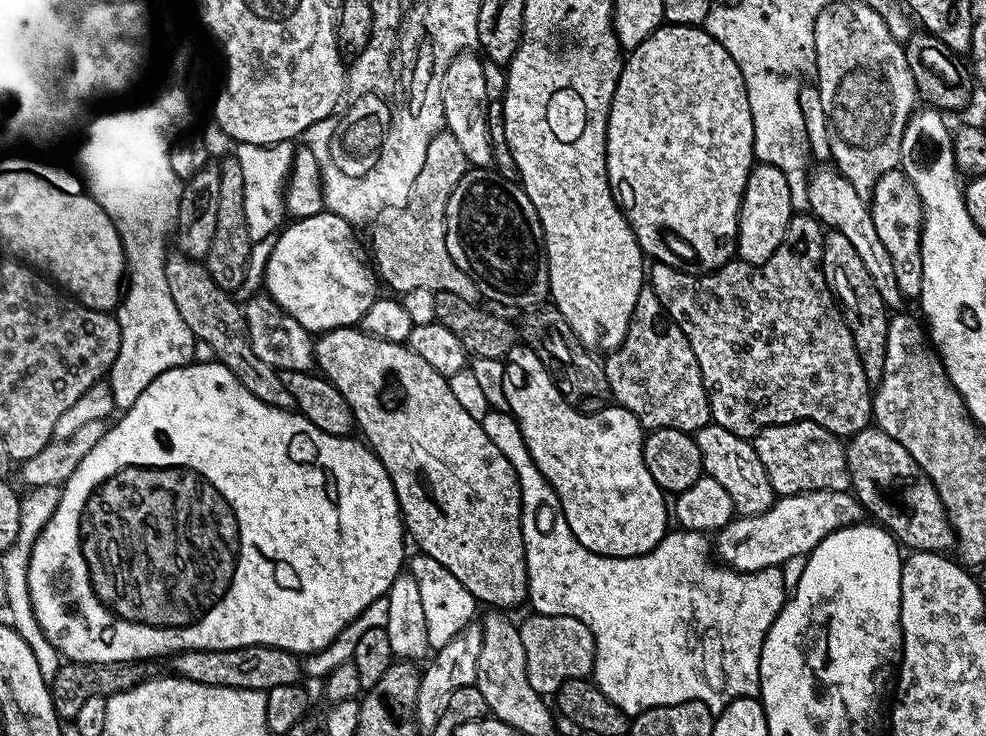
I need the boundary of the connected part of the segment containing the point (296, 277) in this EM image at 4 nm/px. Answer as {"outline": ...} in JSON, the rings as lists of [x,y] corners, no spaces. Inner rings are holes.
{"outline":[[[327,210],[310,218],[293,219],[291,223],[275,237],[273,252],[264,270],[262,284],[268,287],[265,288],[267,295],[313,334],[359,325],[366,310],[370,310],[370,306],[378,299],[378,276],[373,265],[366,259],[365,249],[363,252],[356,241],[357,229],[346,218]]]}

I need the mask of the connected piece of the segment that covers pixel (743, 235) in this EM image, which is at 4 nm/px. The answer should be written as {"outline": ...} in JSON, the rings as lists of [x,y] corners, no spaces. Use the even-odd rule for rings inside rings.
{"outline":[[[757,163],[748,176],[744,197],[740,203],[736,231],[736,251],[739,259],[745,260],[747,264],[765,264],[774,254],[774,250],[782,246],[793,215],[790,182],[786,174],[782,174],[778,166]]]}

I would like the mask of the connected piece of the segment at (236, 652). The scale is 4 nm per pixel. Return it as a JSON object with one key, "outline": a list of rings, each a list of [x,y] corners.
{"outline":[[[255,644],[230,650],[190,650],[171,657],[171,671],[190,682],[202,682],[206,686],[226,686],[238,690],[258,690],[268,693],[274,686],[290,686],[302,680],[302,660],[297,653],[274,646]]]}

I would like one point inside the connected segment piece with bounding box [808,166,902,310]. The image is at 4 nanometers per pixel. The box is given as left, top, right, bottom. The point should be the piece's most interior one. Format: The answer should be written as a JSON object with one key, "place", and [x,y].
{"place":[831,199]}

